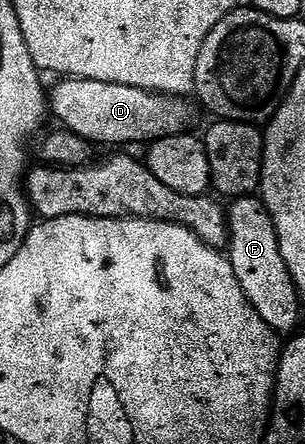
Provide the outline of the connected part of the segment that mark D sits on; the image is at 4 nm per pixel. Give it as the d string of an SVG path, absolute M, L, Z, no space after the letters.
M64 79L50 89L50 113L61 121L65 130L73 133L83 141L97 145L136 145L139 141L153 143L162 137L183 134L189 127L188 109L183 100L172 95L153 93L150 89L137 89L134 85L114 85L105 81L82 81Z

